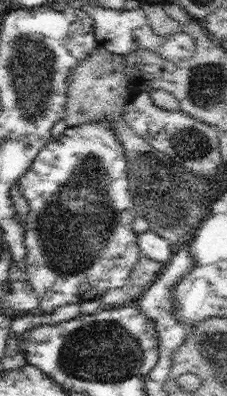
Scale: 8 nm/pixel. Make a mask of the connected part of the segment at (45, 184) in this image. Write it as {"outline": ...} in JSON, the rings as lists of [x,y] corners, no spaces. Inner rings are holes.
{"outline":[[[98,120],[97,122],[83,123],[74,127],[67,127],[60,137],[51,138],[34,158],[33,166],[20,177],[19,187],[24,193],[24,198],[29,205],[29,213],[24,221],[24,245],[26,246],[27,256],[25,257],[25,280],[32,286],[38,300],[38,309],[42,313],[52,313],[57,307],[70,303],[82,303],[89,300],[101,300],[104,293],[109,290],[116,290],[123,287],[128,281],[128,276],[133,270],[134,265],[140,257],[141,251],[137,244],[137,235],[134,234],[134,219],[138,216],[134,209],[135,205],[129,193],[129,179],[127,176],[128,160],[124,153],[123,145],[117,140],[115,131],[111,128],[108,120]]]}

